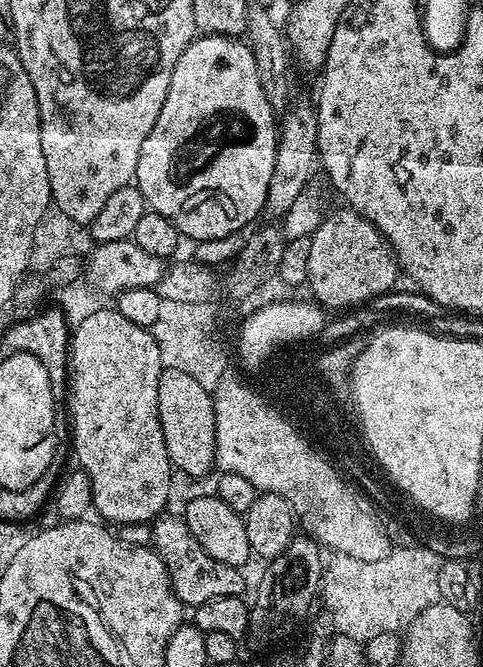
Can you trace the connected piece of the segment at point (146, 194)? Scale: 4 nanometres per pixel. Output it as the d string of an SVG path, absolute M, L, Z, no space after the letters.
M197 35L182 50L182 58L178 58L178 66L174 66L174 74L170 78L170 90L166 90L166 102L162 102L162 111L158 113L158 122L154 122L154 130L146 134L146 142L142 142L142 154L138 154L138 170L135 187L140 189L145 205L151 211L162 214L162 218L170 218L181 237L192 239L192 242L209 240L210 238L226 238L226 234L243 233L244 227L264 212L266 194L270 190L270 174L274 174L274 158L276 157L276 141L278 139L278 118L272 107L266 102L266 90L262 90L262 82L258 78L258 62L254 62L254 54L243 39L235 36Z

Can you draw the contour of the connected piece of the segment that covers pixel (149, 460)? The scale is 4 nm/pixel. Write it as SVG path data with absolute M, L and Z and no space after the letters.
M101 306L96 313L92 313L80 326L74 329L70 336L70 402L72 400L72 414L70 410L70 448L76 451L76 460L81 464L83 475L90 478L92 483L92 507L95 515L101 521L112 526L130 523L147 524L156 519L165 511L168 504L168 495L172 492L172 474L174 467L167 454L166 442L163 441L162 425L158 414L158 384L162 371L161 344L155 339L149 329L134 326L134 322L122 318L115 307Z

